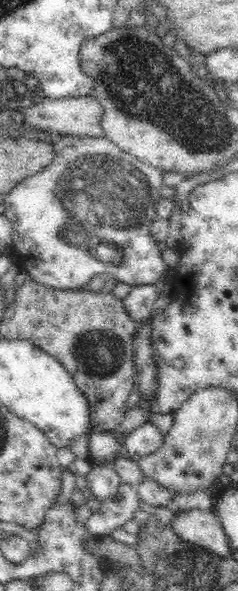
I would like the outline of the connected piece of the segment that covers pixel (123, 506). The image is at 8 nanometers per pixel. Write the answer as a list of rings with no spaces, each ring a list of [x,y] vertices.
[[[121,481],[118,491],[108,500],[102,501],[101,508],[84,521],[86,530],[93,536],[109,536],[134,518],[134,511],[139,509],[139,499],[137,490]]]

